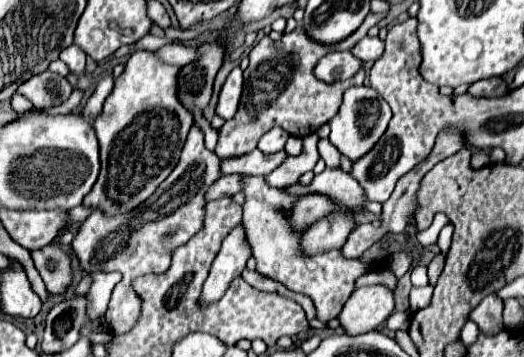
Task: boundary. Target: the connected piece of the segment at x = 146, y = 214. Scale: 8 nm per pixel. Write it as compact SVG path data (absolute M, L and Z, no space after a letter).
M193 124L181 160L175 170L165 178L165 182L155 190L143 206L113 218L105 218L103 212L91 212L91 216L79 226L71 248L79 260L79 266L85 274L91 272L121 272L122 280L115 286L105 318L115 336L125 334L127 328L135 326L141 312L141 299L135 293L131 282L135 276L143 274L161 274L169 268L171 252L175 246L181 246L191 238L199 226L203 226L203 194L215 178L221 176L219 158L215 152L205 148L203 132Z

